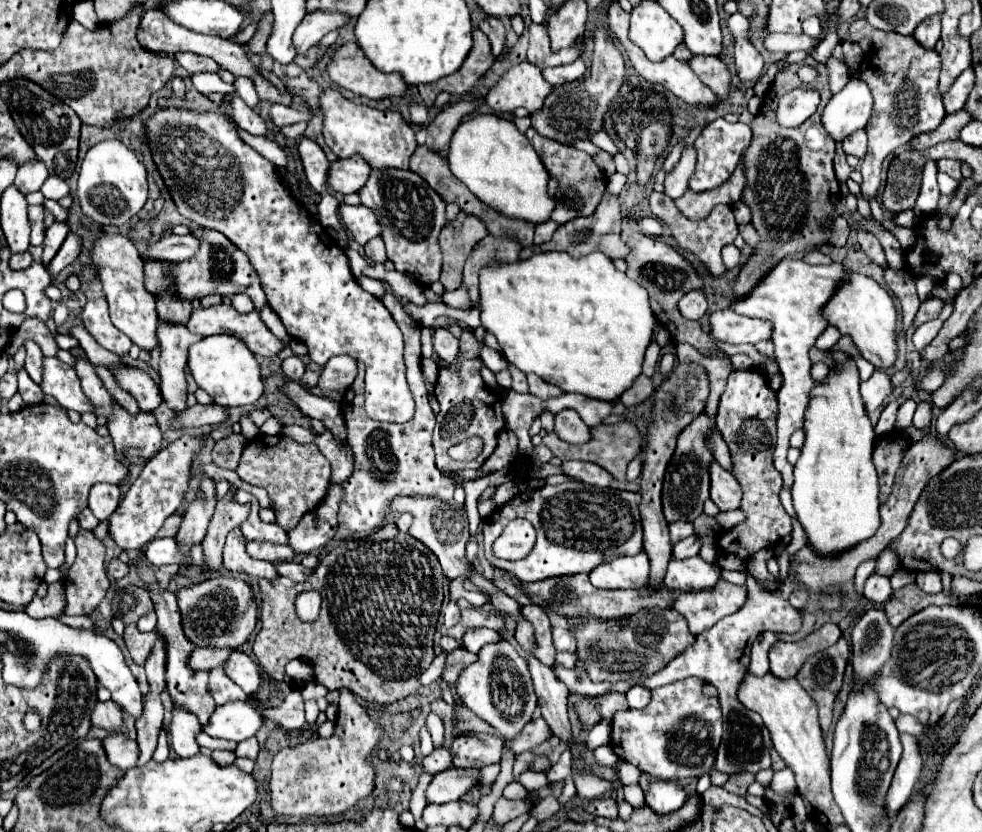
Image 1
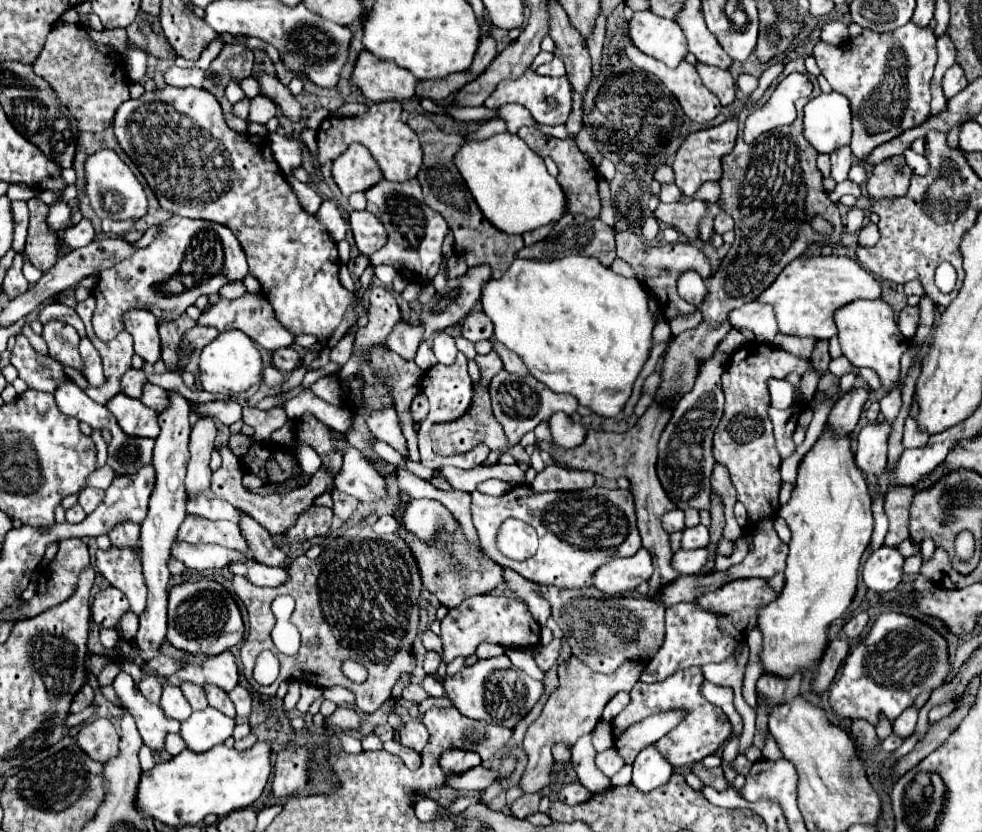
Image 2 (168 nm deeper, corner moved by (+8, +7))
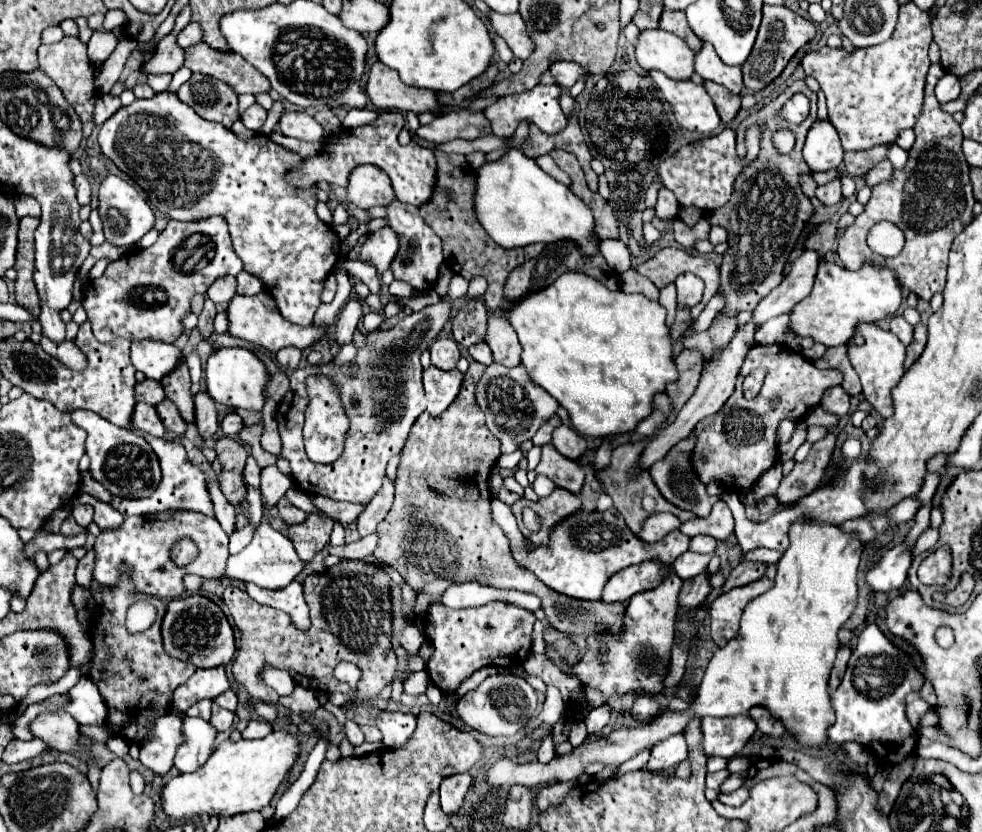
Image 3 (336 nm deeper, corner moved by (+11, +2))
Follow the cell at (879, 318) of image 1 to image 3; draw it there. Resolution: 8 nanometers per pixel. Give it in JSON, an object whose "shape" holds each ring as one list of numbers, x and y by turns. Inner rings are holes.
{"shape":[[861,324,861,328,857,328,859,334,865,336,865,344,863,346,855,346,849,344,849,358,851,364,855,368,855,372,861,378,861,386,863,386,863,396,867,398,867,402,873,406,873,410,883,416,889,418,891,416,891,408,893,408,893,398,891,398,891,390,897,386,897,382,901,380,901,376,905,374,905,346,899,342,897,336,893,336,887,330,877,328,875,324]]}

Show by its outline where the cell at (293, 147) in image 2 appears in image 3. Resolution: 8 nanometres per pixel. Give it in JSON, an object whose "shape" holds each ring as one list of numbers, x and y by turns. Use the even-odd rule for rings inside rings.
{"shape":[[381,112,377,122,347,130,337,144,327,144,321,156,305,159,300,169,289,172,289,180,297,184,299,188,307,188,309,184,319,184,319,182,329,182,329,184,347,188,349,174,353,168,361,164,373,164,391,178,391,184,397,190,395,192,397,200,405,204,413,204,413,206,423,206,431,200,435,190,437,160,433,150,429,148,423,148,419,144,401,146,397,142,397,134,401,132,403,124,405,124,405,118,401,112]]}

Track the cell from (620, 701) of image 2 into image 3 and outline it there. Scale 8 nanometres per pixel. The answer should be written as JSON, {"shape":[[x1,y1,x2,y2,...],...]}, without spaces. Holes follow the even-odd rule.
{"shape":[[609,706,607,708,595,708,595,712,591,712,585,718,585,724,587,724,587,728,589,728,591,734,597,734,599,730,603,730,607,726,609,718,611,718,611,708]]}

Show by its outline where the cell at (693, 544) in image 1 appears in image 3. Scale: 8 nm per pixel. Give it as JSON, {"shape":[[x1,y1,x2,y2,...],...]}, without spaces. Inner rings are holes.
{"shape":[[695,536,691,538,691,546,689,546,689,550,699,552,699,554,715,552,715,548,717,548,717,540,713,536]]}

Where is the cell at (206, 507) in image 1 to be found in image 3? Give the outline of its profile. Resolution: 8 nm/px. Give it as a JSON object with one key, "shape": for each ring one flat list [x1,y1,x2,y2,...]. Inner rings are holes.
{"shape":[[207,392,195,394,195,424,203,438,211,438,219,428,219,412]]}

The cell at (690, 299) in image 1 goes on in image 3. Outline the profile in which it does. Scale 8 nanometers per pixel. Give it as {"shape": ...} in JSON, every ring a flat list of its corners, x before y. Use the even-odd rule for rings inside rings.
{"shape":[[681,274,681,276,677,276,675,284,677,284,677,302,681,306,691,308,691,306,701,302,703,284,701,284,701,280,697,276,693,276,693,274]]}

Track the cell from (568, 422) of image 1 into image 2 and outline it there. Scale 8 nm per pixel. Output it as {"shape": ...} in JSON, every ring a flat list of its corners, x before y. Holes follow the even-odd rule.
{"shape":[[554,413,548,421,550,431,552,431,552,439,560,445,560,447,576,447,580,443,584,443,586,439,586,429,580,423,574,423,566,413]]}

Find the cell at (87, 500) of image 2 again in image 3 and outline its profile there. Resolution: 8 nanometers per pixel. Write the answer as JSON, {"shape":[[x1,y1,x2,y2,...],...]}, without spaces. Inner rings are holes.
{"shape":[[75,506,73,510,71,510,71,514,73,514,73,518,77,520,77,524,79,526,83,526,83,528,87,528,89,524,91,524,91,520,93,520,93,508,89,508,89,506]]}

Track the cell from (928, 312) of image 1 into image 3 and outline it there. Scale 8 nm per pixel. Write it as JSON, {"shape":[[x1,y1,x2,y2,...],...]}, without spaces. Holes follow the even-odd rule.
{"shape":[[893,316,891,318,891,328,889,328,905,346,911,344,911,338,913,338,913,326,905,322,903,316]]}

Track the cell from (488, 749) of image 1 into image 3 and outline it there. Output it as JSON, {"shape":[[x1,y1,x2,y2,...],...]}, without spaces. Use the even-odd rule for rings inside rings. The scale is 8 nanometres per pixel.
{"shape":[[467,772,457,774,457,776,449,776,449,778,445,778,441,782,439,806,447,816,457,814,457,810,463,806,463,800,465,800,465,794,469,790,469,784,471,784,471,776]]}

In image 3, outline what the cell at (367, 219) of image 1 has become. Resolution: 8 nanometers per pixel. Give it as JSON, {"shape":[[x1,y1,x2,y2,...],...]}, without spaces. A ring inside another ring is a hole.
{"shape":[[383,228,375,234,369,234,361,246,361,258,377,268,379,274,389,270,399,250,399,236,393,228]]}

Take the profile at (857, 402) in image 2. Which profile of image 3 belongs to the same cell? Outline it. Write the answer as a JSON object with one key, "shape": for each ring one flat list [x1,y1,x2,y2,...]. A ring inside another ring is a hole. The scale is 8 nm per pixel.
{"shape":[[831,432,823,440,813,444,809,456,803,462,797,462,791,474,787,474,781,480,781,486,775,494,779,504,795,504,797,500,811,494,821,484,825,464,829,462,829,456,835,450,835,442,837,436]]}

